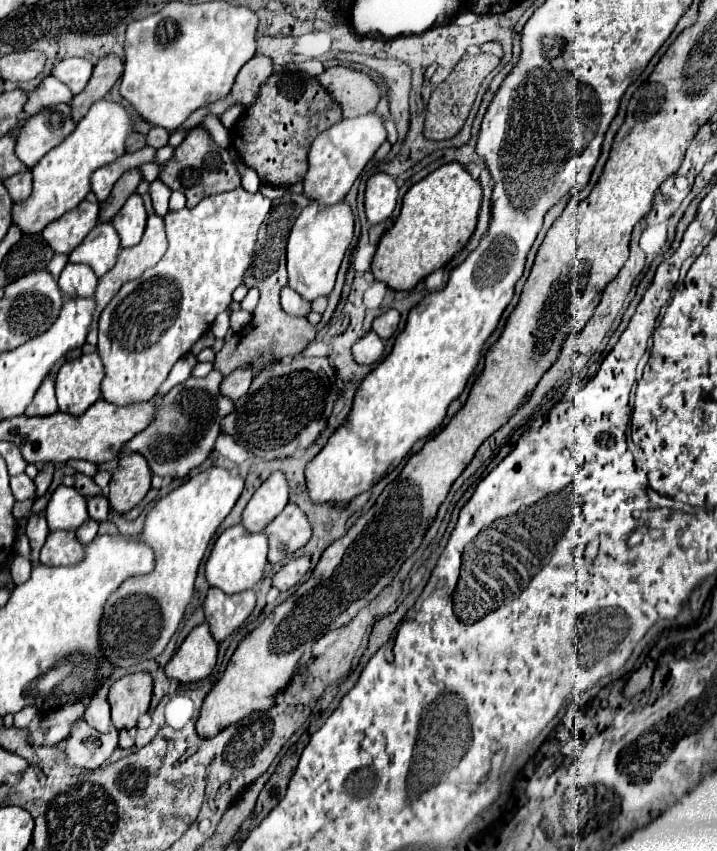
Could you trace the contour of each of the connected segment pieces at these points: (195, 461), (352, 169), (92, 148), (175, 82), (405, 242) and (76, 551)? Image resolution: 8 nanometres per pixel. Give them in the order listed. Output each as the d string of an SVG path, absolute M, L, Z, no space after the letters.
M216 370L204 378L188 378L156 402L154 420L132 438L136 452L146 458L154 474L184 478L208 458L220 436L220 422L232 410L232 400L220 394L222 378L224 376Z
M374 112L350 120L342 120L328 128L328 132L322 132L312 142L312 148L308 152L308 172L304 176L304 194L310 200L316 200L320 206L330 206L348 194L358 174L364 170L368 160L374 156L378 146L386 140L386 130L382 124L382 118Z
M104 98L96 104L92 104L92 108L88 110L88 114L76 124L74 132L64 140L64 144L58 144L56 148L52 148L52 152L48 152L48 156L44 156L40 160L40 164L36 164L32 168L34 174L34 186L32 186L32 194L28 196L28 200L22 200L18 204L14 204L12 208L12 224L16 224L22 234L40 234L50 222L54 222L56 218L60 218L62 214L66 214L68 210L74 210L90 192L90 176L96 168L110 164L112 160L120 158L126 150L124 150L124 142L128 138L128 134L132 132L132 122L130 122L130 114L126 112L124 106Z
M172 2L166 4L160 12L136 20L132 24L128 24L126 30L126 42L124 42L124 74L122 74L122 82L120 82L120 96L152 126L162 126L168 132L176 130L194 110L198 110L200 106L206 106L210 102L216 102L220 98L226 98L228 92L232 90L232 84L240 72L240 68L256 54L256 26L258 26L258 16L246 8L246 6L232 6L228 2L204 2L204 4L182 4L182 2Z
M450 162L416 182L404 196L400 216L394 226L382 234L372 258L372 274L392 290L412 290L430 272L452 260L470 240L482 200L480 184L462 164Z
M52 530L48 532L46 544L40 552L40 562L44 566L70 566L84 558L84 544L78 542L76 532Z

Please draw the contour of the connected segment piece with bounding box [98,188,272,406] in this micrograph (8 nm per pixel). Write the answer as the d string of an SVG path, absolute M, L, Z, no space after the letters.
M236 188L236 190L230 190L230 192L224 192L224 194L214 194L214 196L206 196L196 208L182 208L178 212L168 212L164 216L164 226L166 226L166 236L168 236L168 250L166 254L162 256L162 260L144 270L142 276L138 276L136 280L130 280L126 282L120 292L110 300L110 304L102 310L100 314L100 332L98 332L98 356L102 358L102 366L104 366L104 380L102 380L102 398L112 402L112 404L118 404L118 406L128 406L128 404L138 404L138 402L146 402L146 400L152 400L152 396L156 394L158 386L166 380L166 376L170 374L172 366L184 356L190 352L190 348L196 344L196 340L208 330L208 326L214 322L214 318L228 310L230 302L232 302L232 292L236 290L236 286L242 284L242 278L244 278L244 272L248 270L250 262L252 262L252 256L254 256L254 242L256 242L256 234L258 234L258 228L260 224L264 222L266 214L270 212L270 200L266 196L262 196L260 192L256 194L250 194L246 192L244 188Z

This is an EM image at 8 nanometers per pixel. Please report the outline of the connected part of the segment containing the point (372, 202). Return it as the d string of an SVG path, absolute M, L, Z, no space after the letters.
M378 172L368 178L366 182L366 216L370 224L378 224L392 216L396 208L398 186L392 176L386 172Z

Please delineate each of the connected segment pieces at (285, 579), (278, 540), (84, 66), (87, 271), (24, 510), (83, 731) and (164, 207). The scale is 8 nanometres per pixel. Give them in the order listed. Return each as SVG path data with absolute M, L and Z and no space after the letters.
M298 556L292 558L288 564L284 564L274 576L272 576L272 586L278 590L290 590L296 584L302 582L306 572L310 570L310 558L308 556Z
M288 502L286 508L264 528L264 534L270 542L268 560L276 564L292 556L298 548L302 548L310 540L312 528L304 512L300 512L296 504Z
M64 58L54 64L52 76L56 76L60 82L64 82L72 90L72 94L78 94L90 80L92 68L94 68L94 64L90 60Z
M68 262L62 274L58 276L58 286L68 298L90 298L94 296L98 278L86 264Z
M33 500L17 501L12 509L13 516L16 519L30 516L33 502Z
M78 720L68 738L64 738L64 756L66 764L94 770L100 768L102 762L114 752L118 746L118 730L100 734L94 728L88 728L84 720Z
M154 180L150 184L150 196L152 196L152 204L154 204L154 210L158 216L164 216L168 212L168 200L170 200L170 188L160 182L160 180Z

